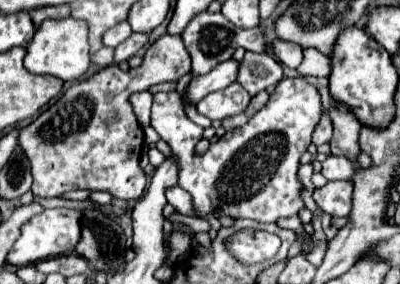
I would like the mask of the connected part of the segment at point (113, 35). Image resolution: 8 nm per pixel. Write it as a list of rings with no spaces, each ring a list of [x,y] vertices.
[[[121,22],[121,24],[117,24],[117,26],[113,26],[111,30],[105,32],[105,36],[103,36],[103,44],[115,48],[115,46],[119,46],[131,32],[133,32],[133,30],[131,30],[129,22]]]

